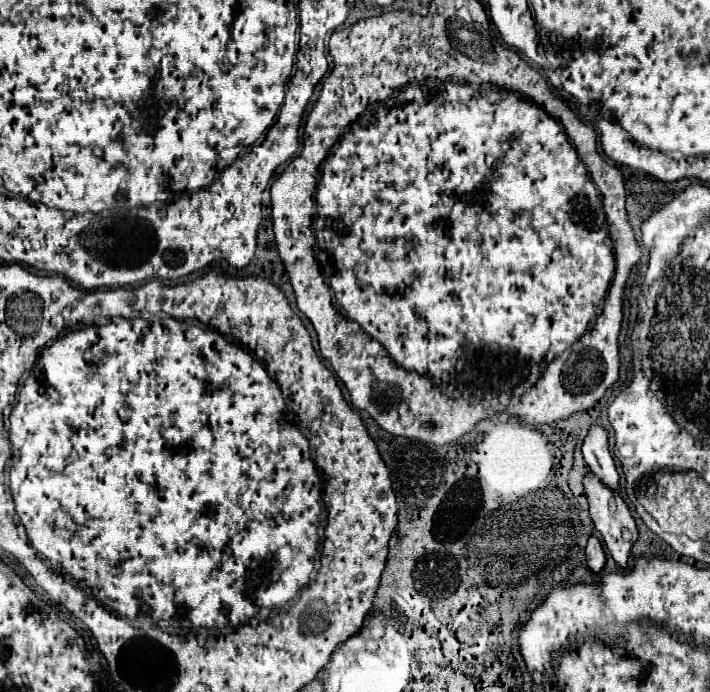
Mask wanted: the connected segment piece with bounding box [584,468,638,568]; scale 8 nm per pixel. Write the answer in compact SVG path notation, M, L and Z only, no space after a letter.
M588 468L586 476L584 476L584 494L588 498L590 504L590 518L594 522L594 528L600 532L602 540L606 542L612 558L616 560L618 566L626 568L628 566L628 556L630 556L630 548L638 538L636 532L636 522L626 506L626 502L620 498L618 492L614 492L612 488L608 488L604 482L600 482L600 478L596 478L596 474L592 474L592 470Z

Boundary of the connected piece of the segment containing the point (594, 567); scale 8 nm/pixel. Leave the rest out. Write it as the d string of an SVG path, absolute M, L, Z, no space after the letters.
M590 534L588 538L588 544L586 544L586 562L588 562L588 568L592 572L600 572L604 568L604 550L602 550L602 544L598 540L598 534Z

